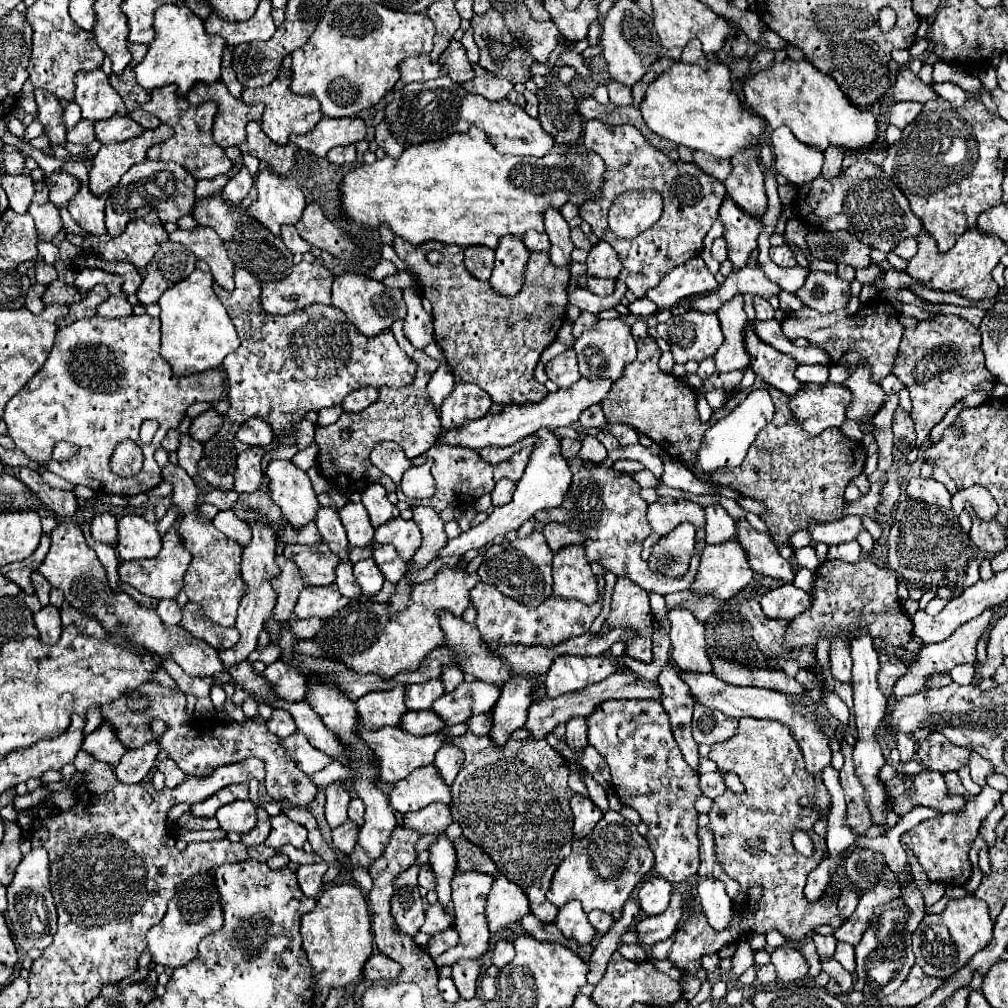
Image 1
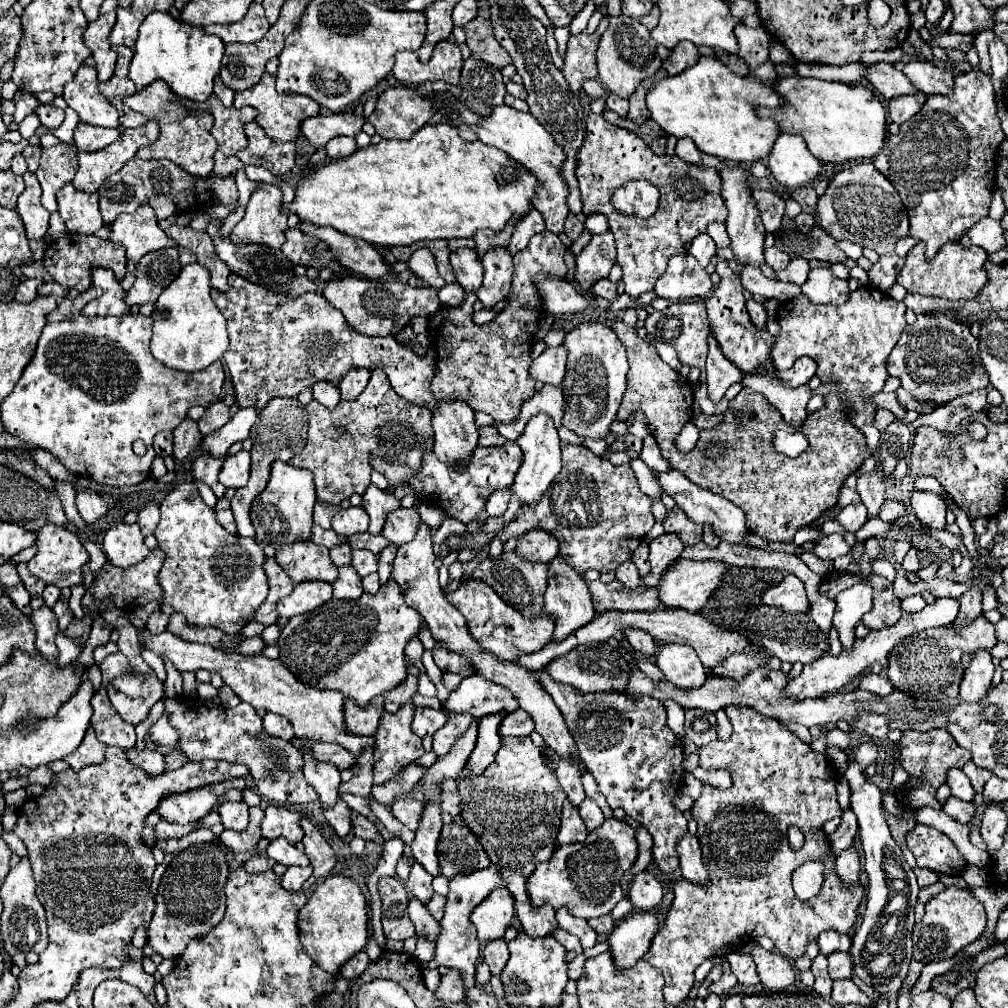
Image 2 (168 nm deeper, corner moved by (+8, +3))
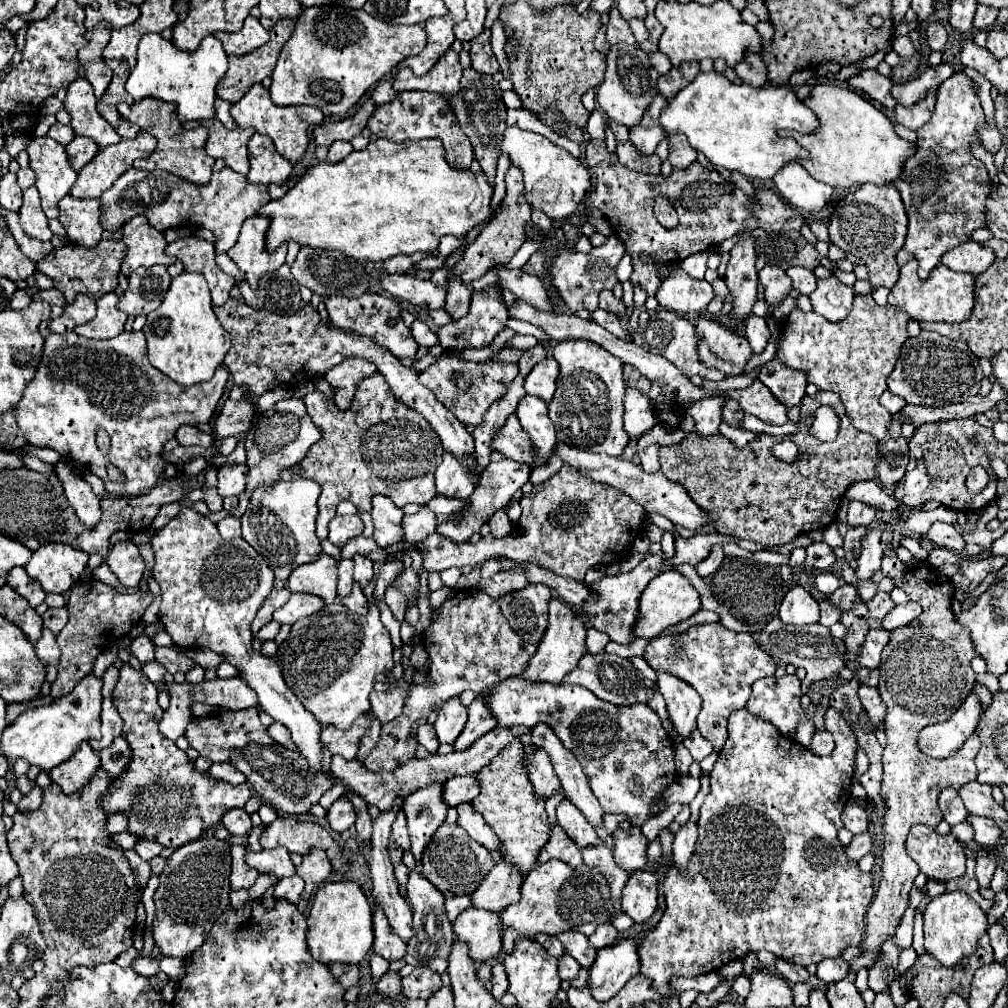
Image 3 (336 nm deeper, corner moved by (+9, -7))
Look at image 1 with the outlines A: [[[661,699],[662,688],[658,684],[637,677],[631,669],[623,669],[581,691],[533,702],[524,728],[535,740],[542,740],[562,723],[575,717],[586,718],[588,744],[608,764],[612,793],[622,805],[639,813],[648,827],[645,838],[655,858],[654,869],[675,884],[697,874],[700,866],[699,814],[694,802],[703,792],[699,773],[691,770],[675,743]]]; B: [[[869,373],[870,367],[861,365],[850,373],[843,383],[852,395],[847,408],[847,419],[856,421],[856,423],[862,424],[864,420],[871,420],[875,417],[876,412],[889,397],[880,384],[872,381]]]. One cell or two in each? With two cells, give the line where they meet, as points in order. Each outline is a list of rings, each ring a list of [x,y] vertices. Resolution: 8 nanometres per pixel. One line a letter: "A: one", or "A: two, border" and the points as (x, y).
A: two, border (660, 701), (645, 698), (609, 699), (598, 704), (586, 717)
B: one

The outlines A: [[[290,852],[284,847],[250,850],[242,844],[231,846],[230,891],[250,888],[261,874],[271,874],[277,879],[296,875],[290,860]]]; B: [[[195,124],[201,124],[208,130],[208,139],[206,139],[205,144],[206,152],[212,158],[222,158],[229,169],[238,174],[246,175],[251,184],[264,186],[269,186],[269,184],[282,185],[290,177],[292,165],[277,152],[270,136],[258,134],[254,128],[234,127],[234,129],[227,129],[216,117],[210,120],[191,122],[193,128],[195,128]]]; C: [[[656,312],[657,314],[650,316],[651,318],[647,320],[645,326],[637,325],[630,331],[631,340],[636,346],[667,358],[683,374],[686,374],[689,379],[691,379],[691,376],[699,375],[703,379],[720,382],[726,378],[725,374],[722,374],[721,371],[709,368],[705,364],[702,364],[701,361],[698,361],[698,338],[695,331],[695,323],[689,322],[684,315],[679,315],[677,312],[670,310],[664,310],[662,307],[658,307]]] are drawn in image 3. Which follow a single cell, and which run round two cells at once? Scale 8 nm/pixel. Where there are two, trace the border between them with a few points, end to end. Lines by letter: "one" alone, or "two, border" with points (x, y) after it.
A: two, border (246, 847), (243, 856), (245, 863), (260, 874)
B: two, border (255, 132), (247, 142), (249, 169), (246, 175)
C: one

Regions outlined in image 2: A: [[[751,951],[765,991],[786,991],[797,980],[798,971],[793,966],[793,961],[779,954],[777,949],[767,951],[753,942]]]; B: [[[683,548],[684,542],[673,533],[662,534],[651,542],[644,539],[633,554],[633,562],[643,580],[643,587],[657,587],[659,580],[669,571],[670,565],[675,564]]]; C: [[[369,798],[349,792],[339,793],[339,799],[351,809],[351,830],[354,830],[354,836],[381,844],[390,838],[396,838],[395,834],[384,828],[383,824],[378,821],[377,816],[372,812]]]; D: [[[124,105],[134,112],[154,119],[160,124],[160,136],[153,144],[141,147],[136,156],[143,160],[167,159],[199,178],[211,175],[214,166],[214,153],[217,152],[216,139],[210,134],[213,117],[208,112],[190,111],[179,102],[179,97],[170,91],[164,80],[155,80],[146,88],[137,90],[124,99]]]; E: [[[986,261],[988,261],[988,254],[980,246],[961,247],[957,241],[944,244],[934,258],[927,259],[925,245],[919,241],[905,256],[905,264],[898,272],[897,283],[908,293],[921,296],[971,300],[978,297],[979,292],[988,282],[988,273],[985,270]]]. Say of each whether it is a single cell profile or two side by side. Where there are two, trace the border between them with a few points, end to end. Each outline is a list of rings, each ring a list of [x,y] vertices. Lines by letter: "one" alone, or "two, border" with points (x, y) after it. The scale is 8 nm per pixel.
A: one
B: two, border (649, 542), (647, 561), (650, 567), (643, 581)
C: two, border (351, 810), (353, 809), (363, 814), (377, 828), (377, 831), (384, 840)
D: one
E: one

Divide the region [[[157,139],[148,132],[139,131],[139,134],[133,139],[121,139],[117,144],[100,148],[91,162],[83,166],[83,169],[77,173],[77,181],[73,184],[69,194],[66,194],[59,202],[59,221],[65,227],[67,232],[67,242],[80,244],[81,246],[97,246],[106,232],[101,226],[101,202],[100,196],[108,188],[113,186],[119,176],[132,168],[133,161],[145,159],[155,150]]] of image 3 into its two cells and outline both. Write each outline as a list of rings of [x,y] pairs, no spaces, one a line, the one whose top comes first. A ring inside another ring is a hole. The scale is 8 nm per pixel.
[[[139,131],[139,134],[133,139],[121,139],[117,144],[100,148],[91,162],[83,166],[83,169],[77,173],[77,181],[73,184],[69,194],[75,198],[97,198],[103,195],[103,192],[113,186],[119,176],[132,168],[133,161],[145,159],[155,150],[157,139],[148,132]]]
[[[66,194],[58,205],[58,219],[67,232],[67,242],[92,247],[106,235],[100,223],[100,199],[75,198]]]

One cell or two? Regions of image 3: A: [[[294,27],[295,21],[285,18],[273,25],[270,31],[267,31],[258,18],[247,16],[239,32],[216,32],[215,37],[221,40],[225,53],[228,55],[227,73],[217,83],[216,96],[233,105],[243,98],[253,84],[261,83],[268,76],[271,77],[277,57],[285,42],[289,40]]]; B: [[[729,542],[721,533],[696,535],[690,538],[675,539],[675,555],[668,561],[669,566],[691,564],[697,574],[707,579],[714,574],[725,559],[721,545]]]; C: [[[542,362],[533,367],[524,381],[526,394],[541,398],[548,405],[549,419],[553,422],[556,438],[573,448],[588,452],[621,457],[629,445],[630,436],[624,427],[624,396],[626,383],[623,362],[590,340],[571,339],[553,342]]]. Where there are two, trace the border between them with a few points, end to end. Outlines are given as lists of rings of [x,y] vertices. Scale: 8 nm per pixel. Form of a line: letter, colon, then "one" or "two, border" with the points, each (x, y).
A: two, border (270, 31), (269, 39), (259, 47), (241, 55), (228, 55)
B: two, border (720, 545), (716, 544), (696, 567)
C: two, border (550, 352), (559, 372), (548, 405)

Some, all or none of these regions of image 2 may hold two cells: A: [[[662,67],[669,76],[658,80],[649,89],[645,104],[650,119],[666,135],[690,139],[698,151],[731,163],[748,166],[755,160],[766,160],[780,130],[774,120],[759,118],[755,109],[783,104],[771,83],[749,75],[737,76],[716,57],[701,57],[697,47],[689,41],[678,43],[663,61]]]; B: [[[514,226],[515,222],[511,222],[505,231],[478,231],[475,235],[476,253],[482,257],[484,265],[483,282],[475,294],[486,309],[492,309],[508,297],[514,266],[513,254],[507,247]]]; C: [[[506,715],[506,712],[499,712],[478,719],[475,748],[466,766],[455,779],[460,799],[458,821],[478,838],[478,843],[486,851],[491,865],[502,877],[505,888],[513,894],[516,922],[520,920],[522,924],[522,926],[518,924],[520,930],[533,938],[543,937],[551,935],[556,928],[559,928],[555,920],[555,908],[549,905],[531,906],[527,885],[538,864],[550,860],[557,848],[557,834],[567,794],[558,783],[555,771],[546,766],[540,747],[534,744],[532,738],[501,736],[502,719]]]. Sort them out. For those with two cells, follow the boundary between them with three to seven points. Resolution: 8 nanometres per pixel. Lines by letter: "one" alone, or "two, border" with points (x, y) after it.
A: two, border (700, 56), (693, 65), (679, 73), (669, 75)
B: two, border (506, 247), (492, 247), (482, 256)
C: two, border (503, 737), (495, 757), (479, 773), (476, 774), (465, 766)

